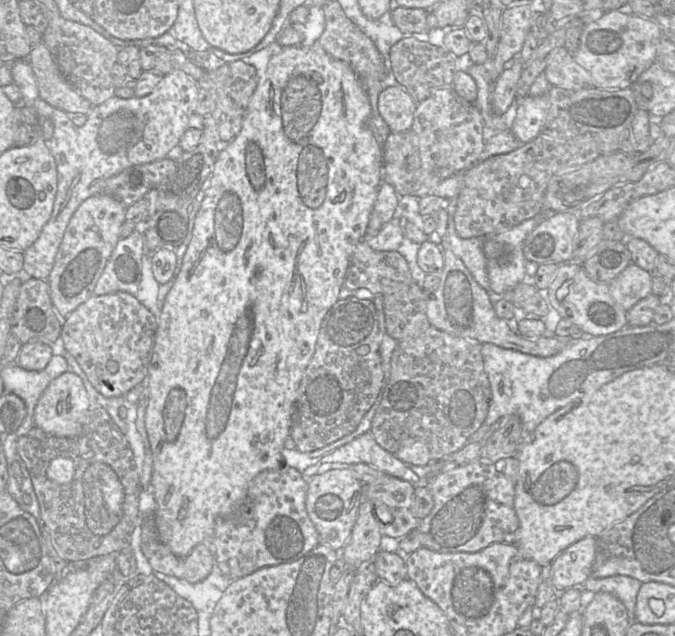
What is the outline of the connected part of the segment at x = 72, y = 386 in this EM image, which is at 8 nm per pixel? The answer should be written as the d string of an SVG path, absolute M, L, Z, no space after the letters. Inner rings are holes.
M65 372L48 385L34 409L35 426L60 437L75 437L81 434L88 419L90 400L82 379L73 372Z

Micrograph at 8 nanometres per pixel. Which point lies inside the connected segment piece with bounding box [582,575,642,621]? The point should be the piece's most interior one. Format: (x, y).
(625, 588)

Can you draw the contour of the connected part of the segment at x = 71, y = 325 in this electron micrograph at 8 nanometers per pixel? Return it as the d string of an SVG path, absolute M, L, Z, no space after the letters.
M118 291L98 296L92 294L63 318L60 338L63 347L76 359L92 386L104 397L116 397L124 396L139 384L145 384L157 327L158 318L148 308L131 294Z

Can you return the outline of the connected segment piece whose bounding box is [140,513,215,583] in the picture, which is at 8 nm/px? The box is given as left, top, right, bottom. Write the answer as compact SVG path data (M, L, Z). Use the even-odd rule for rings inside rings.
M154 513L141 515L141 550L152 569L191 583L205 579L215 564L211 540L196 545L191 552L180 557L173 554L161 541Z

